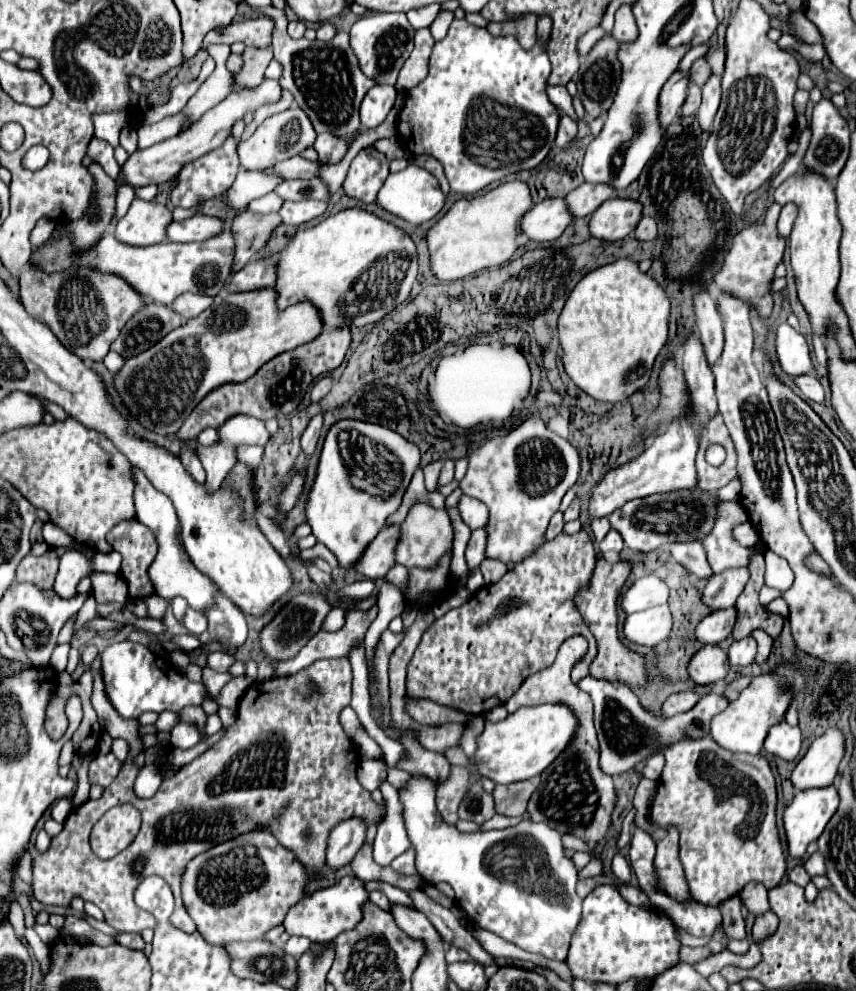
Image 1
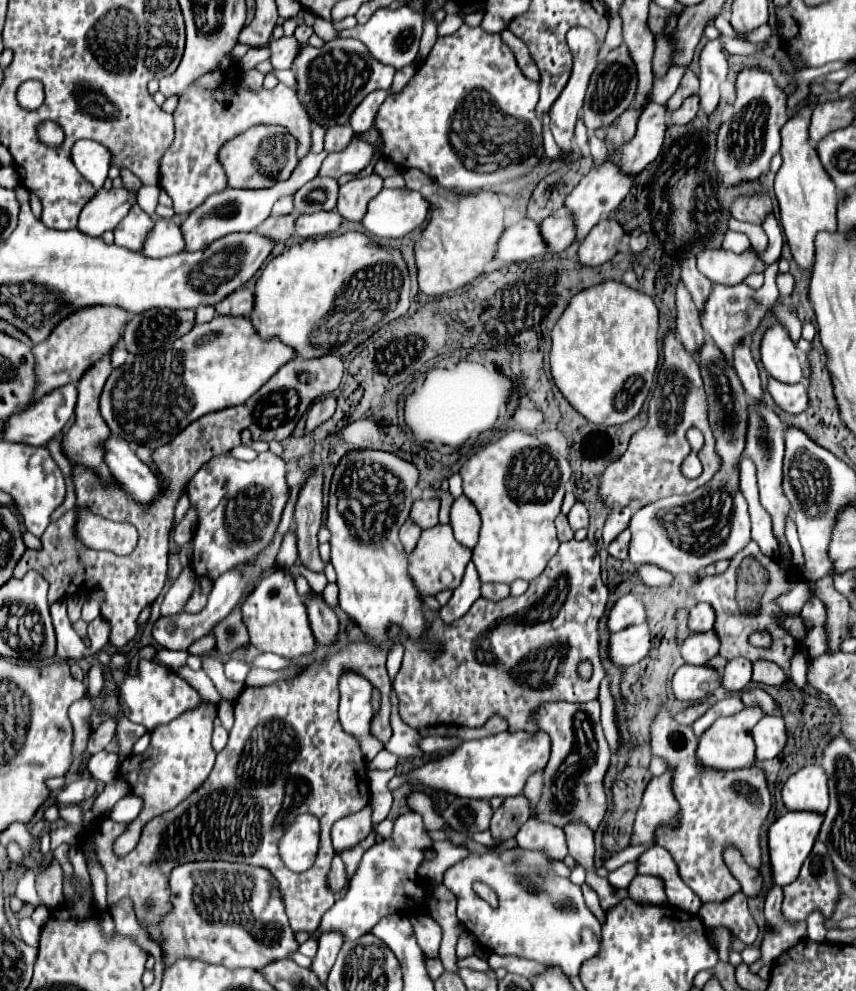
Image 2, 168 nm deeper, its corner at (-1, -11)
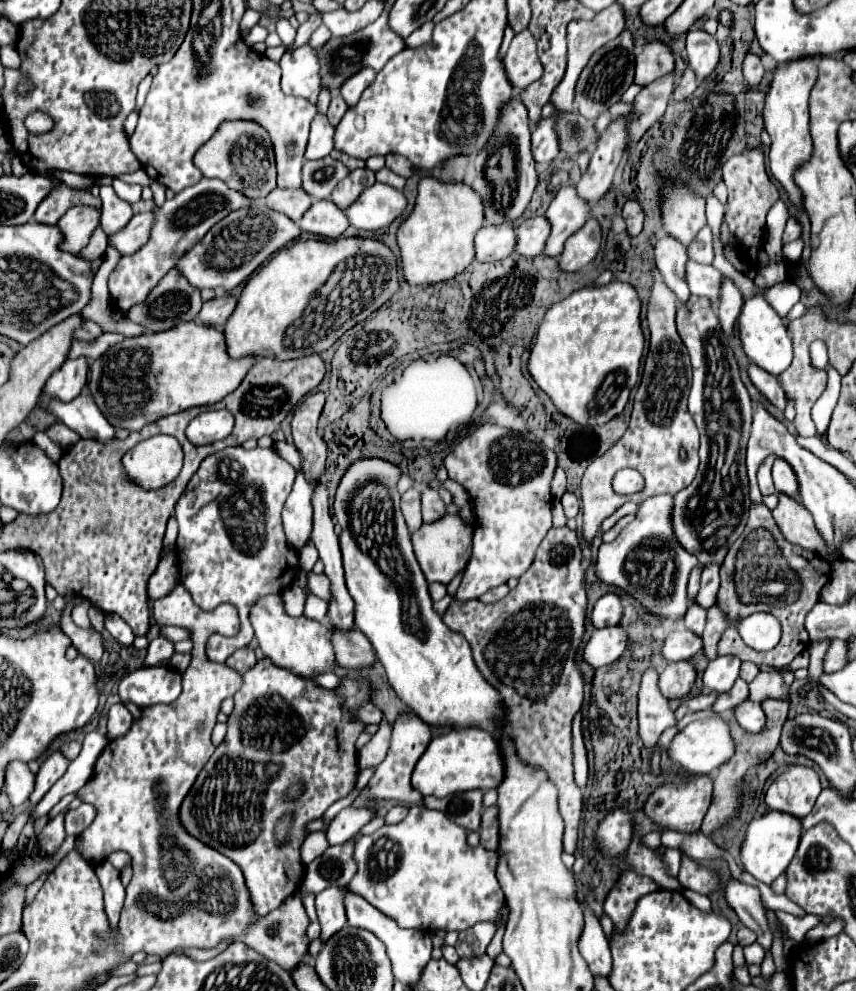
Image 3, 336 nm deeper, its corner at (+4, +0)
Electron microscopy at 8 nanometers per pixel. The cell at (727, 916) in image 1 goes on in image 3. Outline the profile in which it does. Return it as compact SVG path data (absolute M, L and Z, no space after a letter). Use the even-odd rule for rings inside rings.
M752 943L752 945L746 945L744 947L744 957L746 957L746 963L752 965L752 963L762 963L764 959L764 949L760 947L760 943Z

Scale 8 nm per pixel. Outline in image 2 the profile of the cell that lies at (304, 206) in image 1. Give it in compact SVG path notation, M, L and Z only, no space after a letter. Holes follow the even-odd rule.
M337 210L331 212L317 212L317 214L301 214L295 220L295 234L305 238L311 236L325 236L335 232L341 226L341 214Z

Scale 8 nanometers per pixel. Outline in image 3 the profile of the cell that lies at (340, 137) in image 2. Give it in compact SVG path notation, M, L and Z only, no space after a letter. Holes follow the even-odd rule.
M332 95L332 101L330 101L330 109L328 109L328 113L326 113L326 117L328 117L328 121L336 127L338 123L340 123L340 119L344 117L344 113L348 111L348 105L344 103L344 99L342 99L342 95Z

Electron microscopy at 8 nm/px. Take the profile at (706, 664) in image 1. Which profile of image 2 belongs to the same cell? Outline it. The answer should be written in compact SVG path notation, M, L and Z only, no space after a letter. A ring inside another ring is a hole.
M683 664L671 682L673 694L677 700L693 702L693 700L705 700L713 694L715 688L719 688L719 676L709 666L691 666Z

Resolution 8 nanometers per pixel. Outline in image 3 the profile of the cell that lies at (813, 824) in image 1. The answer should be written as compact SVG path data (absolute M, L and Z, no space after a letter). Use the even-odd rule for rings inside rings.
M768 811L766 815L754 819L748 825L748 831L746 831L746 837L742 843L742 851L740 851L744 869L750 875L754 875L758 881L770 885L778 875L782 875L788 869L788 865L798 849L800 835L802 835L802 819L796 815L788 815L784 811Z

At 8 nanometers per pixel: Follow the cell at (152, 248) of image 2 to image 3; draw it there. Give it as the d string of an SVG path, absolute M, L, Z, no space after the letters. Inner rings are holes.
M152 211L134 215L132 221L124 229L120 229L116 235L110 237L110 241L122 255L132 255L148 243L148 239L150 239L148 235L152 233L152 225L154 225L154 213Z

